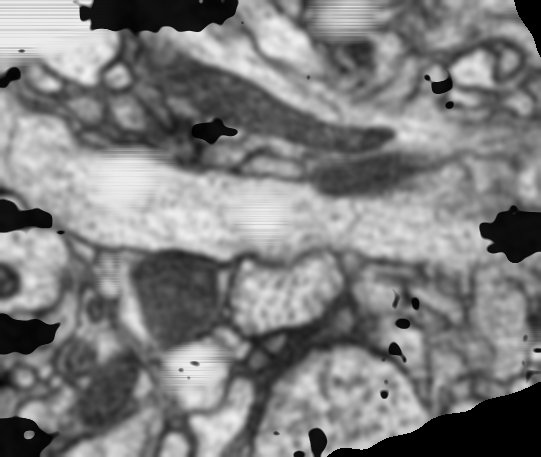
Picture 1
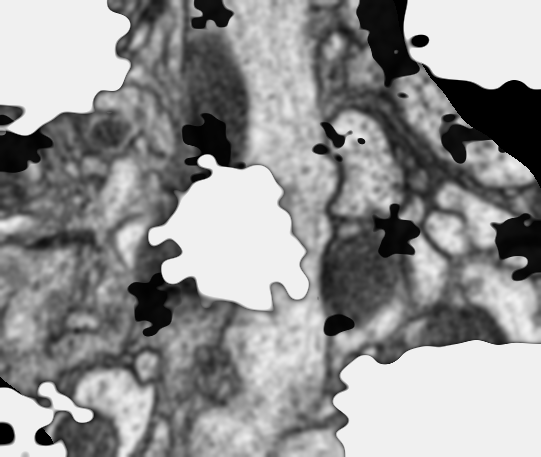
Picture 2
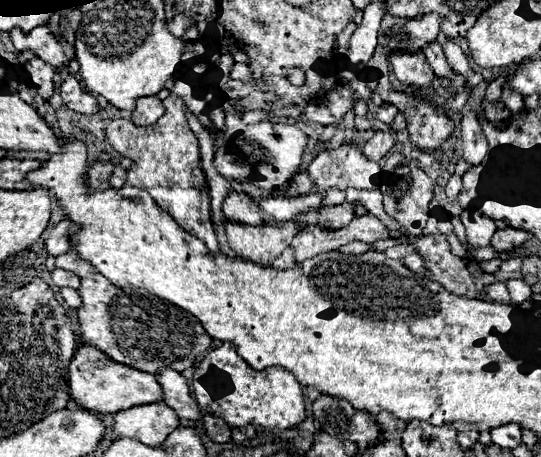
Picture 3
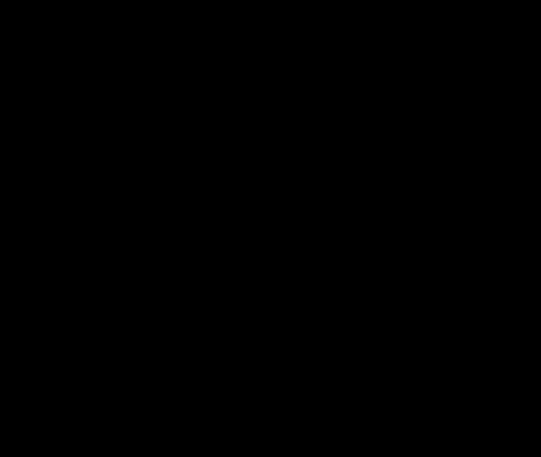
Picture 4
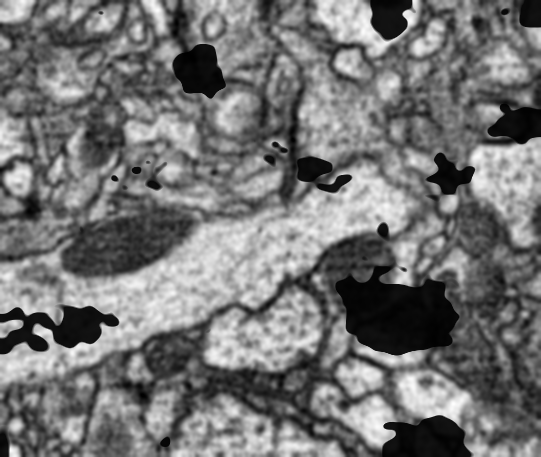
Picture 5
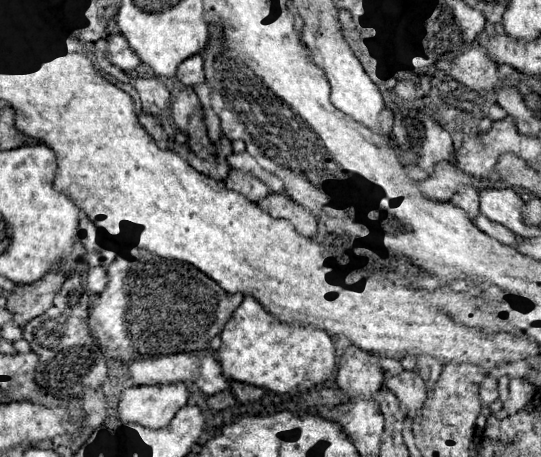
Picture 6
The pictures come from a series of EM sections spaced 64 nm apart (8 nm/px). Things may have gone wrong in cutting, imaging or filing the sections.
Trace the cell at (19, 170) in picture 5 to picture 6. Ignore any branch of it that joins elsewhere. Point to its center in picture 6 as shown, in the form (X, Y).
(500, 206)

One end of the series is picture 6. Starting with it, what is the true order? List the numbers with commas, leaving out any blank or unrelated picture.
6, 1, 2, 3, 5

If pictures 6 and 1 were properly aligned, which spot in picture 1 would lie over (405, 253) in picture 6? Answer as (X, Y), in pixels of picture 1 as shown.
(392, 157)

